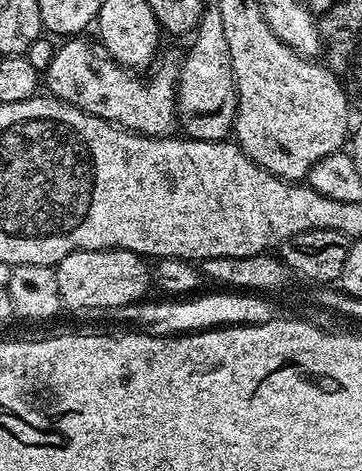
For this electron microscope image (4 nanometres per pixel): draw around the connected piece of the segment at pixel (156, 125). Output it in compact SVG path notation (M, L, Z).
M67 38L56 47L53 62L49 62L45 73L45 88L56 100L64 100L91 116L117 124L121 128L128 128L131 132L140 132L143 136L169 136L176 131L176 80L179 76L180 65L174 60L160 59L154 65L153 71L142 80L142 75L136 74L132 69L123 67L111 57L109 50L99 43L98 39L83 40L87 38Z

